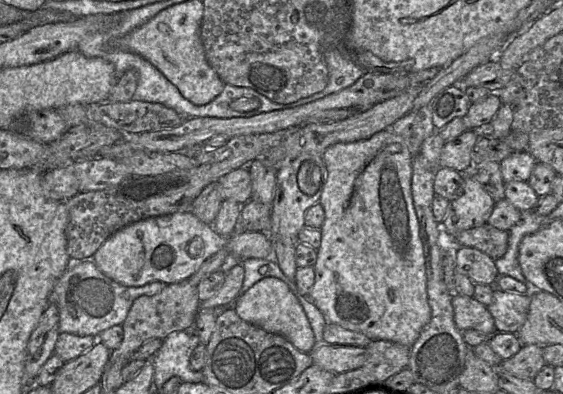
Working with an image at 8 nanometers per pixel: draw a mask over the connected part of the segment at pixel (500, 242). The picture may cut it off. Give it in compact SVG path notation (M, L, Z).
M484 224L462 231L454 239L447 239L447 242L456 246L474 247L495 261L507 251L508 232Z

